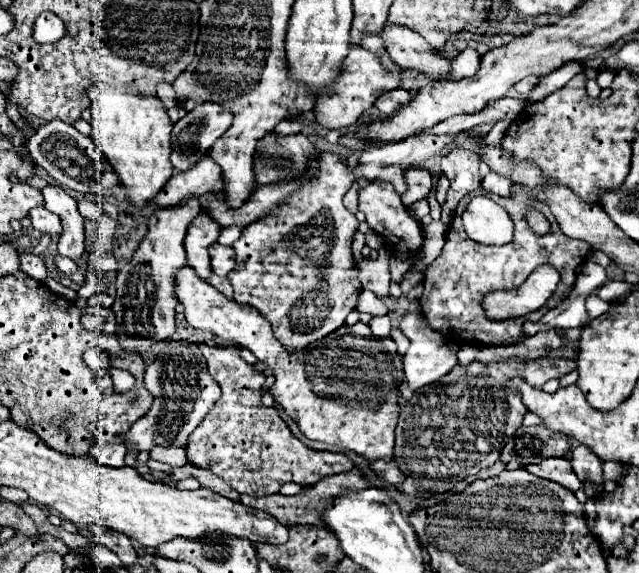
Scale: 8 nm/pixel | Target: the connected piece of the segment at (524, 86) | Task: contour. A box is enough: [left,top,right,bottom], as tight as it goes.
[516,75,540,97]

